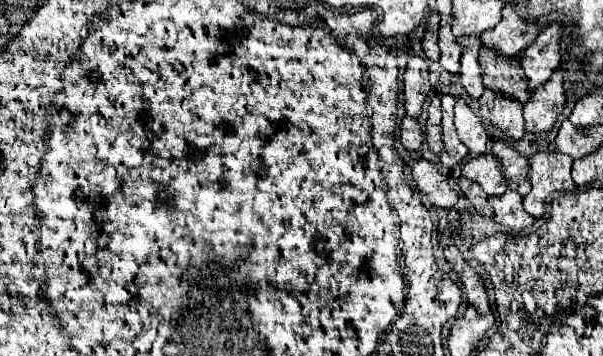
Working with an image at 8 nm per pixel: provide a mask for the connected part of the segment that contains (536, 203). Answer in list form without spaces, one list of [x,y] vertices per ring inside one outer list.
[[[536,153],[528,159],[528,165],[532,191],[524,197],[524,209],[534,219],[540,219],[552,195],[566,193],[576,187],[570,175],[572,159],[560,153]]]

